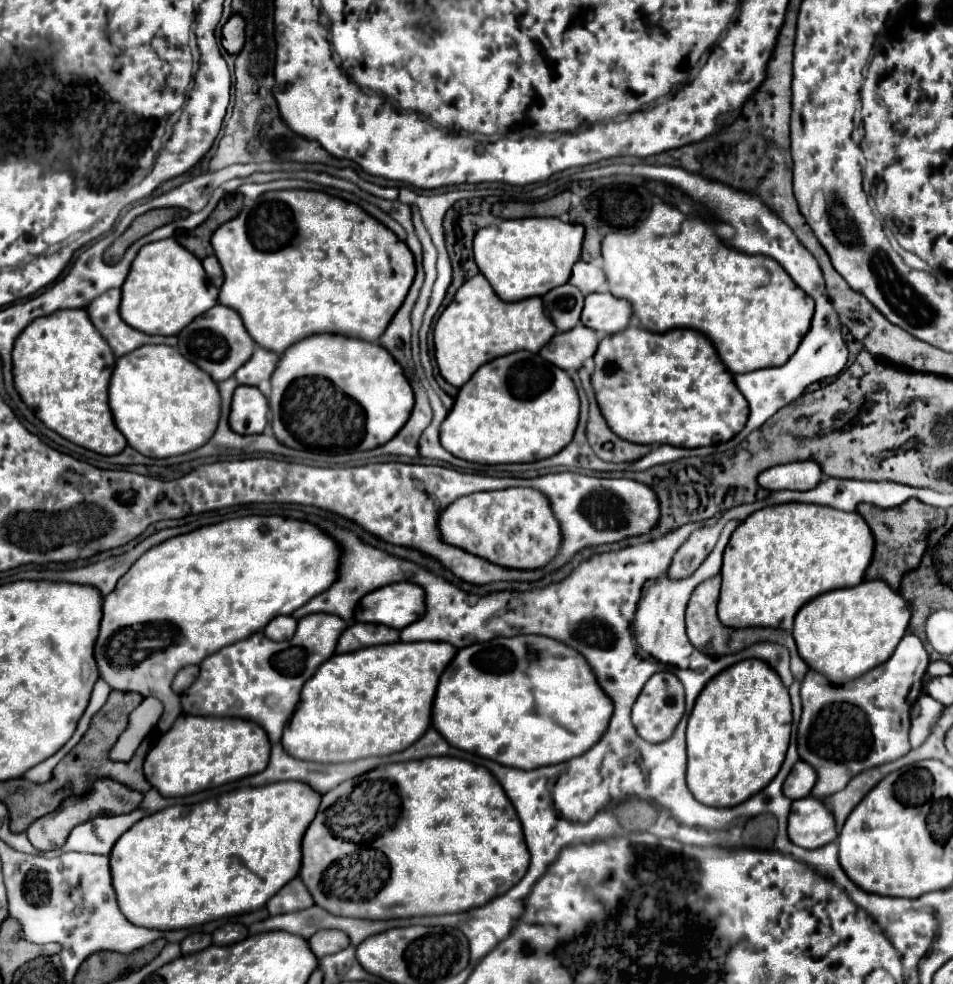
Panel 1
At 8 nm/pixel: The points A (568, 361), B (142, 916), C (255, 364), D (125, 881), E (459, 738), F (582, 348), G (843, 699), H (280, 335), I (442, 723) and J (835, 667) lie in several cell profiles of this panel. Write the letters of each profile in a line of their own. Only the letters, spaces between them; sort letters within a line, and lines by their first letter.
A F
B D
C
E I
G
H
J

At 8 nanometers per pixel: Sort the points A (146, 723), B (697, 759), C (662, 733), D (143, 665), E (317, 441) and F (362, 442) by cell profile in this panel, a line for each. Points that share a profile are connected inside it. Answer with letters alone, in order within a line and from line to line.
A
B
C
D
E F

